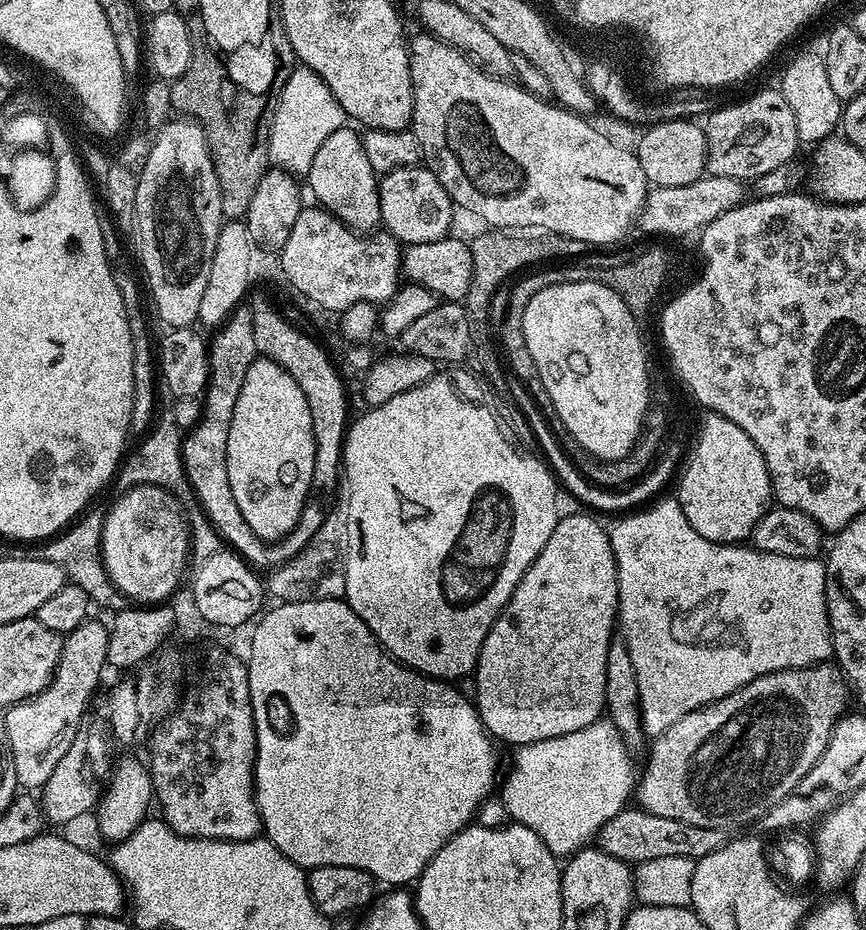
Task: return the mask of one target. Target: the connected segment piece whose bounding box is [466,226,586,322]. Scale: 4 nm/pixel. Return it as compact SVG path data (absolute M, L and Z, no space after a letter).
M514 226L513 228L489 227L487 232L472 240L470 247L472 250L474 274L470 278L470 290L466 297L466 307L468 309L469 317L476 322L487 318L488 303L491 302L492 295L499 290L500 283L502 283L507 276L513 275L512 277L515 277L517 274L523 273L525 270L531 269L533 266L539 265L541 262L555 261L552 260L555 256L568 256L564 258L579 257L576 255L578 255L580 251L585 251L586 248L585 244L580 240L575 240L569 236L563 236L557 232L547 232L544 228L539 228L538 226Z

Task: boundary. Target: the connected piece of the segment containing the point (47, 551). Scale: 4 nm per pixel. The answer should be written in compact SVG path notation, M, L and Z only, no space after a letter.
M85 511L71 527L61 531L55 538L49 539L43 545L45 548L42 556L43 559L58 565L71 583L82 586L82 590L86 590L86 594L97 609L105 608L108 614L115 614L121 612L126 606L126 597L123 592L116 589L116 583L108 577L108 571L104 565L102 541L105 513L92 511Z

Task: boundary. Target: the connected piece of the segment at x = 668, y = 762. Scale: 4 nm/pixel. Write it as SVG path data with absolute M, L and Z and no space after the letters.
M825 662L822 664L811 664L809 668L791 668L781 672L771 672L765 676L759 676L751 680L746 686L739 688L737 692L732 692L726 698L716 700L713 704L708 704L704 708L694 710L686 714L686 718L678 718L674 726L662 730L660 736L651 741L648 752L648 765L642 768L642 775L638 780L638 804L645 808L650 814L658 814L662 818L678 818L682 822L690 822L690 826L706 826L707 828L722 828L731 830L735 824L748 824L759 821L760 817L766 815L771 808L782 798L786 798L791 792L796 791L798 782L806 778L806 774L822 758L826 746L830 742L832 727L839 722L841 716L849 711L850 689L845 681L843 672L835 663Z

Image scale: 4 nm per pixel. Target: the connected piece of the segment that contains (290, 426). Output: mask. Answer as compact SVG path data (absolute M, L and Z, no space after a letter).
M259 358L246 370L245 381L238 393L238 402L234 402L234 416L230 423L230 434L226 438L226 474L230 482L230 490L234 494L234 502L238 502L238 510L242 510L242 518L250 525L250 530L258 534L258 538L269 542L279 542L283 536L290 534L302 514L302 510L310 499L313 491L312 475L314 474L314 454L316 453L316 435L312 429L312 419L310 418L310 406L306 394L298 382L291 377L286 369L273 358Z

